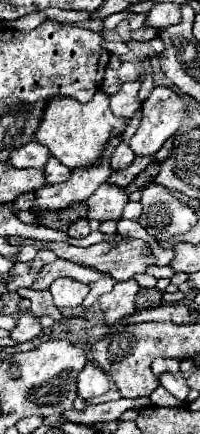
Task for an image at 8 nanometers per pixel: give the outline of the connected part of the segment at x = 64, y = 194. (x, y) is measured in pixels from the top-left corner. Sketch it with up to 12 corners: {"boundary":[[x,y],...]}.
{"boundary":[[118,139],[98,165],[74,169],[68,181],[34,193],[30,213],[86,201],[112,173]]}

